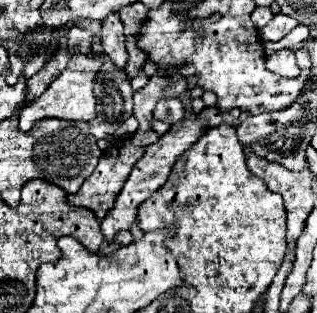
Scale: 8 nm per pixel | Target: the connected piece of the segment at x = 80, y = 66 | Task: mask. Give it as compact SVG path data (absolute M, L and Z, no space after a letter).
M73 54L67 68L49 84L49 88L35 98L23 112L19 112L19 130L27 132L37 120L43 118L63 118L63 120L93 120L95 118L95 96L93 96L93 80L99 72L99 60L83 54Z

